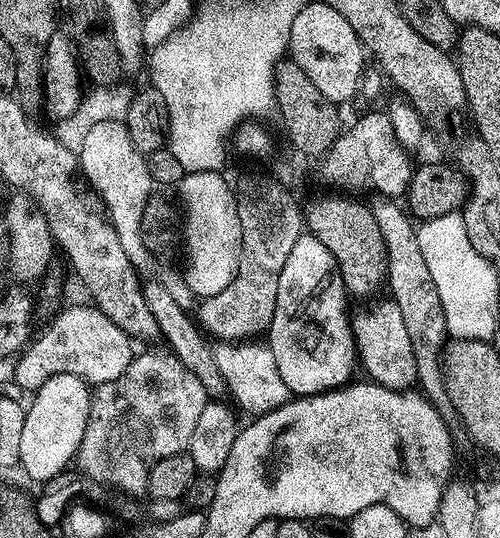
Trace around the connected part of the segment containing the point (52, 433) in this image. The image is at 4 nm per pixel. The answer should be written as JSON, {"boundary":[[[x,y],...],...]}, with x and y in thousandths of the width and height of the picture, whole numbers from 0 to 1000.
{"boundary":[[[152,695],[100,699],[96,710],[88,710],[88,717],[80,717],[74,729],[66,730],[62,743],[68,745],[52,758],[48,801],[40,807],[40,851],[36,853],[40,870],[46,870],[64,890],[90,896],[142,868],[144,857],[156,846],[160,822],[168,814],[168,799],[180,768],[182,734],[182,716]]]}

